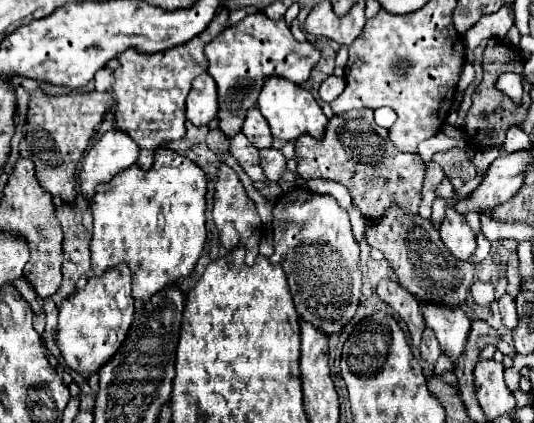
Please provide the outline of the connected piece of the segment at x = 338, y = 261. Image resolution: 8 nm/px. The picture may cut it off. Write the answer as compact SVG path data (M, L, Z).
M307 192L309 198L289 198L285 206L281 206L281 196L273 206L273 240L275 252L269 258L273 264L279 264L287 274L291 296L299 316L313 324L317 330L333 334L339 332L355 314L359 296L361 296L361 268L359 268L359 244L351 232L349 214L343 210L337 200L329 194Z

